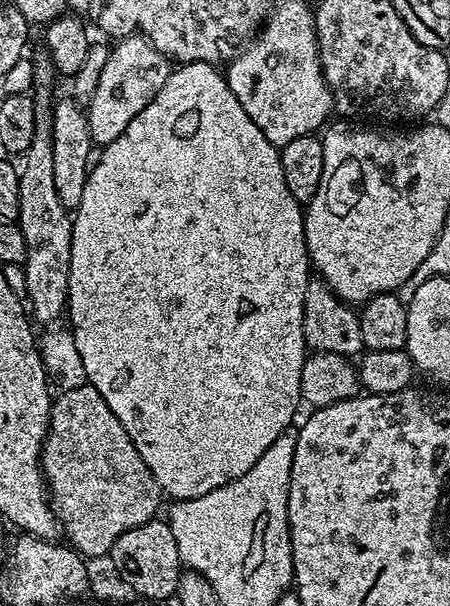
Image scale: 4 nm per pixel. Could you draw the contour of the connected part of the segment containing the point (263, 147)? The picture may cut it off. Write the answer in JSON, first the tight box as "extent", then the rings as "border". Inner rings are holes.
{"extent":[65,62,313,502],"border":[[[185,62],[172,69],[165,84],[161,84],[161,92],[157,92],[157,96],[153,96],[153,100],[149,100],[149,104],[145,104],[145,108],[141,108],[141,112],[137,112],[137,116],[133,116],[129,128],[125,128],[125,132],[121,132],[121,136],[117,136],[117,140],[102,147],[101,160],[97,160],[97,164],[88,169],[85,193],[81,196],[81,204],[73,211],[71,224],[73,260],[69,264],[69,288],[67,289],[65,314],[68,319],[71,317],[69,329],[73,340],[77,340],[77,352],[81,352],[81,360],[85,363],[85,376],[88,383],[93,388],[97,388],[97,392],[101,392],[101,400],[105,400],[105,404],[109,404],[113,416],[117,416],[117,420],[121,420],[121,428],[125,428],[125,432],[129,432],[129,440],[133,440],[133,448],[137,448],[137,452],[141,452],[141,460],[145,460],[153,480],[157,480],[160,491],[166,497],[168,494],[168,499],[176,502],[205,496],[205,492],[213,492],[213,488],[221,488],[225,484],[237,480],[237,476],[245,476],[245,472],[249,472],[249,468],[253,468],[253,464],[257,464],[257,460],[261,460],[261,456],[265,456],[265,448],[269,448],[269,444],[273,444],[273,440],[277,440],[277,436],[281,436],[281,432],[285,432],[294,423],[291,421],[294,420],[299,406],[301,407],[299,396],[301,368],[303,359],[309,353],[303,341],[303,309],[305,308],[305,288],[308,282],[312,281],[313,274],[309,269],[307,241],[303,227],[305,210],[293,196],[293,192],[289,192],[289,187],[285,185],[285,172],[281,172],[279,151],[280,147],[265,140],[265,132],[261,132],[261,128],[257,128],[257,124],[253,124],[253,120],[249,120],[249,112],[245,112],[245,108],[241,108],[241,100],[237,100],[237,96],[233,96],[233,88],[229,88],[224,71],[218,65],[210,62]]]}

